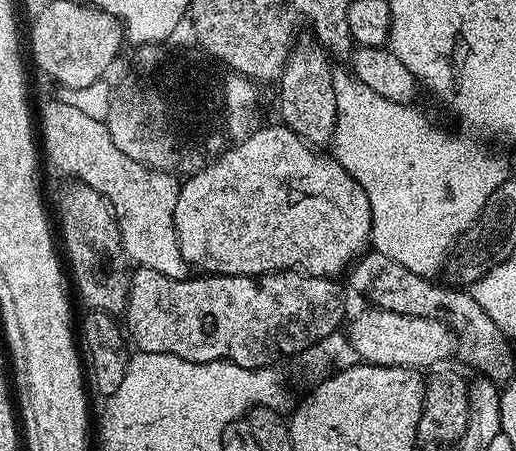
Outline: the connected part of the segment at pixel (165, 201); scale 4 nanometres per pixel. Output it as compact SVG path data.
M50 101L43 107L40 141L45 156L46 153L50 156L51 163L60 172L67 173L107 198L119 223L126 256L135 266L155 269L173 281L184 281L191 276L191 266L182 257L174 226L180 181L173 177L173 172L152 169L124 155L124 151L112 143L105 120L97 121L80 106L69 105L66 101Z

